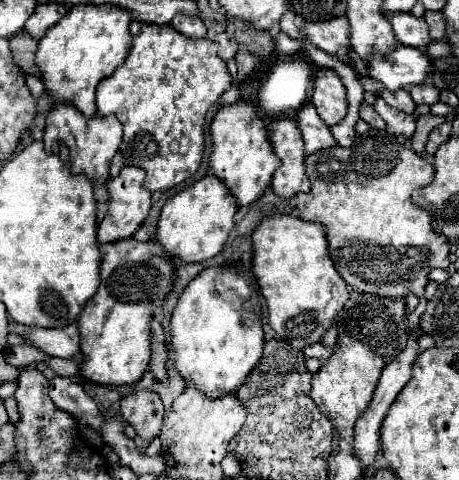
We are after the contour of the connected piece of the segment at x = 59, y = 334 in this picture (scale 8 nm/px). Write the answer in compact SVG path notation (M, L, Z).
M68 325L62 329L38 329L38 327L34 327L26 337L34 343L34 347L38 347L40 351L44 351L52 357L72 359L80 351L78 325Z

